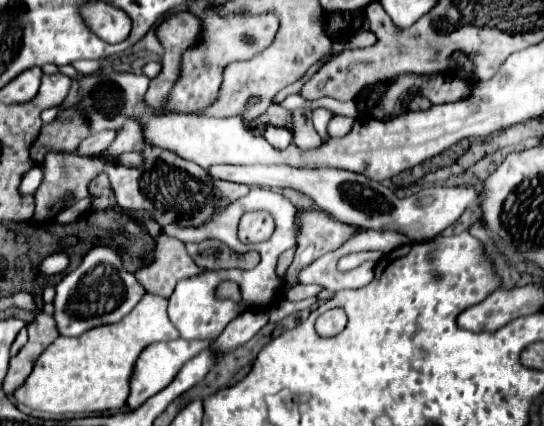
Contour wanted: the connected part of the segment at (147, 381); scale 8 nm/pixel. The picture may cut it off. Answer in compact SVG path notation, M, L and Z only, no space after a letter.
M172 340L172 342L158 342L158 344L148 344L148 348L144 348L144 352L140 352L138 360L136 360L136 368L132 368L132 384L130 384L130 396L128 396L128 406L134 410L138 406L142 406L150 396L158 394L162 388L166 388L174 376L180 372L180 368L192 360L196 354L200 354L202 350L206 350L212 342L204 340L204 342L184 342L184 340Z

